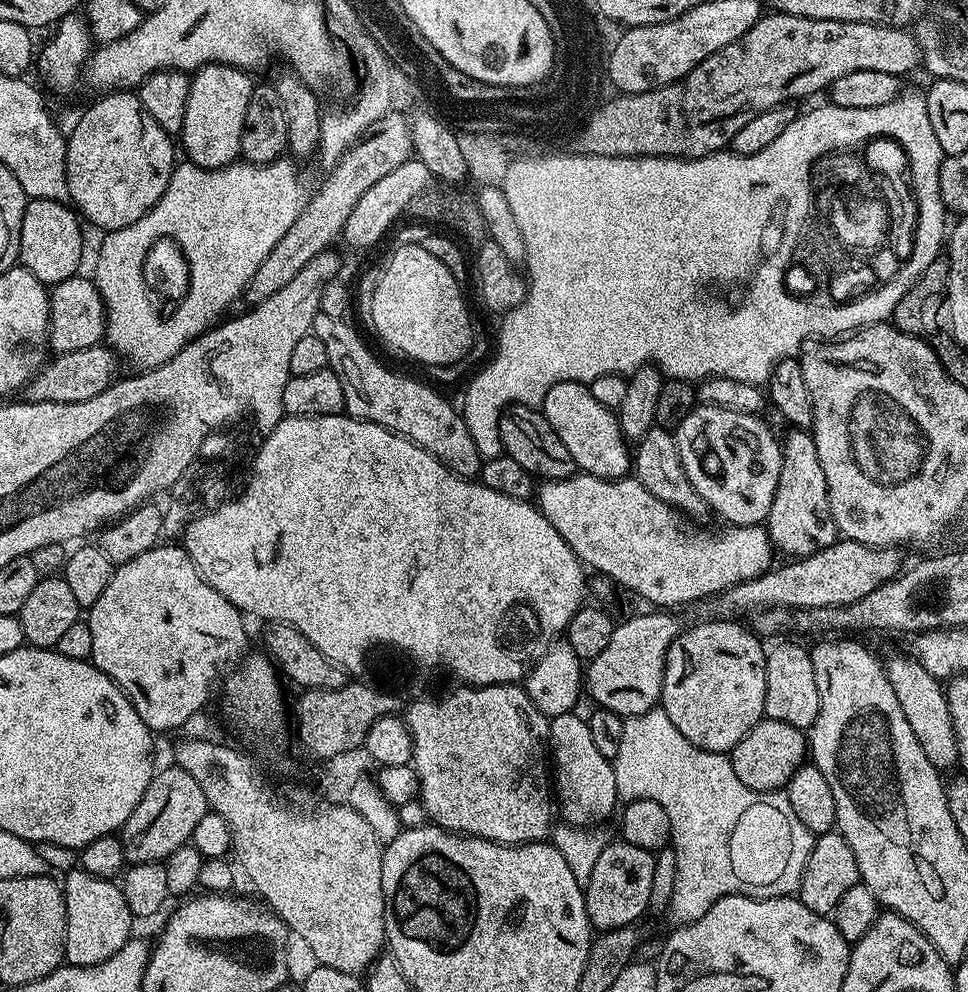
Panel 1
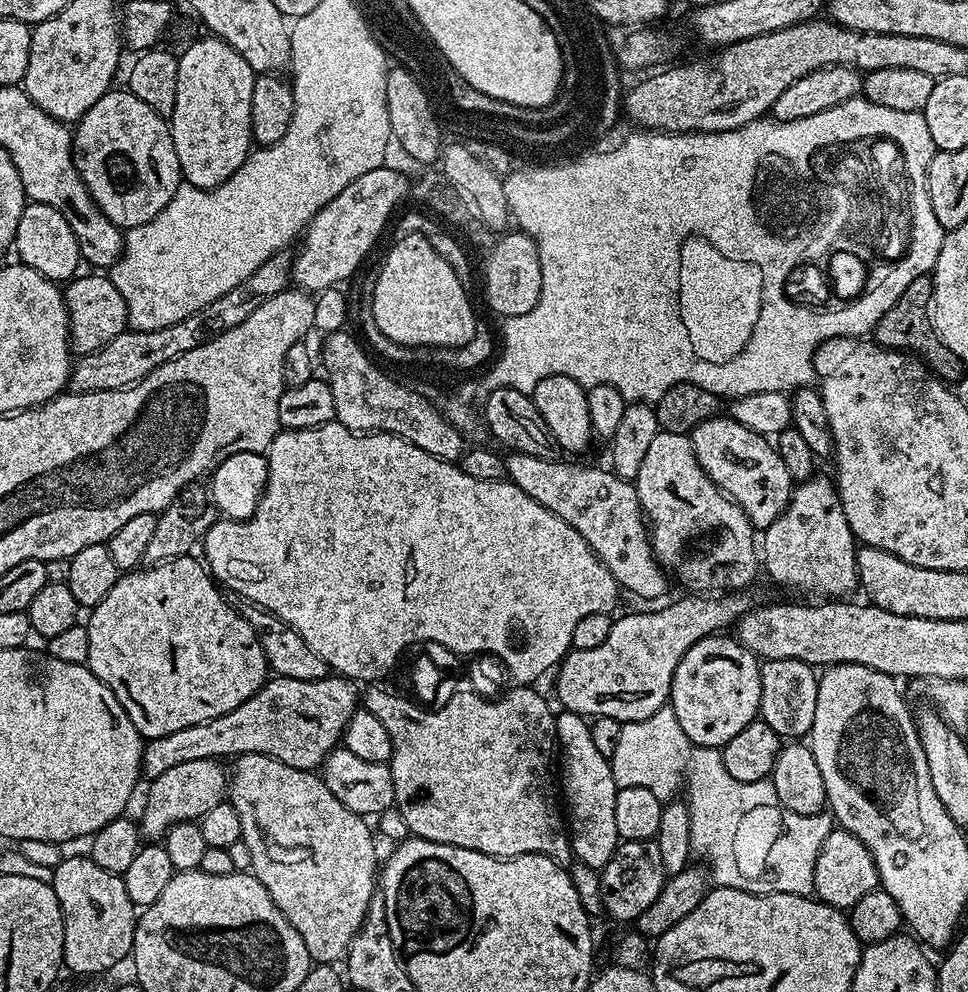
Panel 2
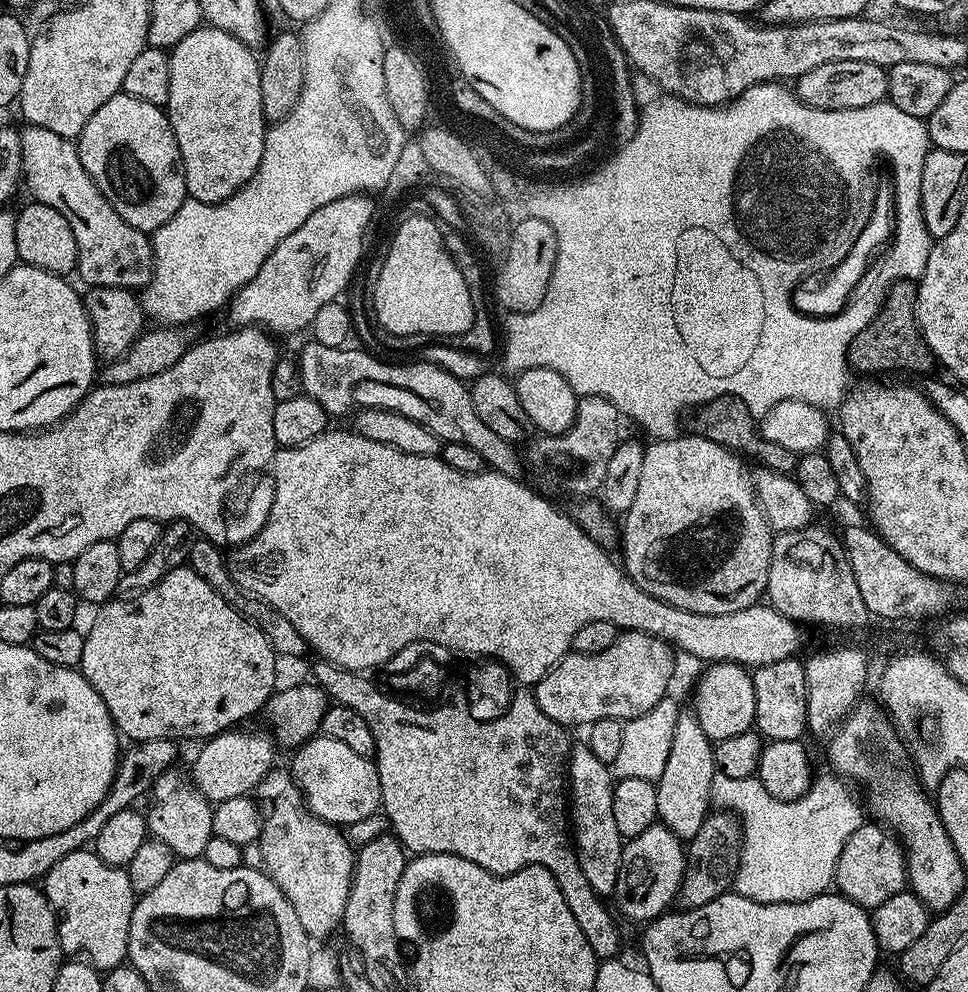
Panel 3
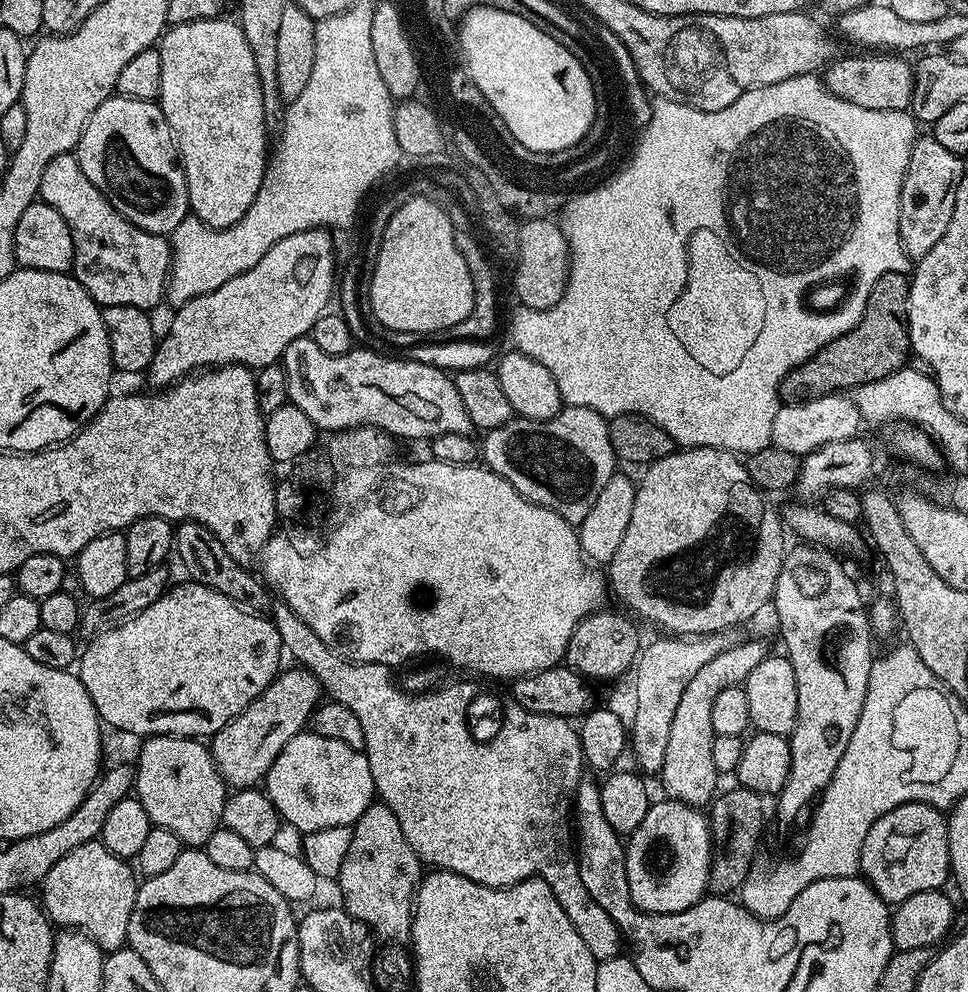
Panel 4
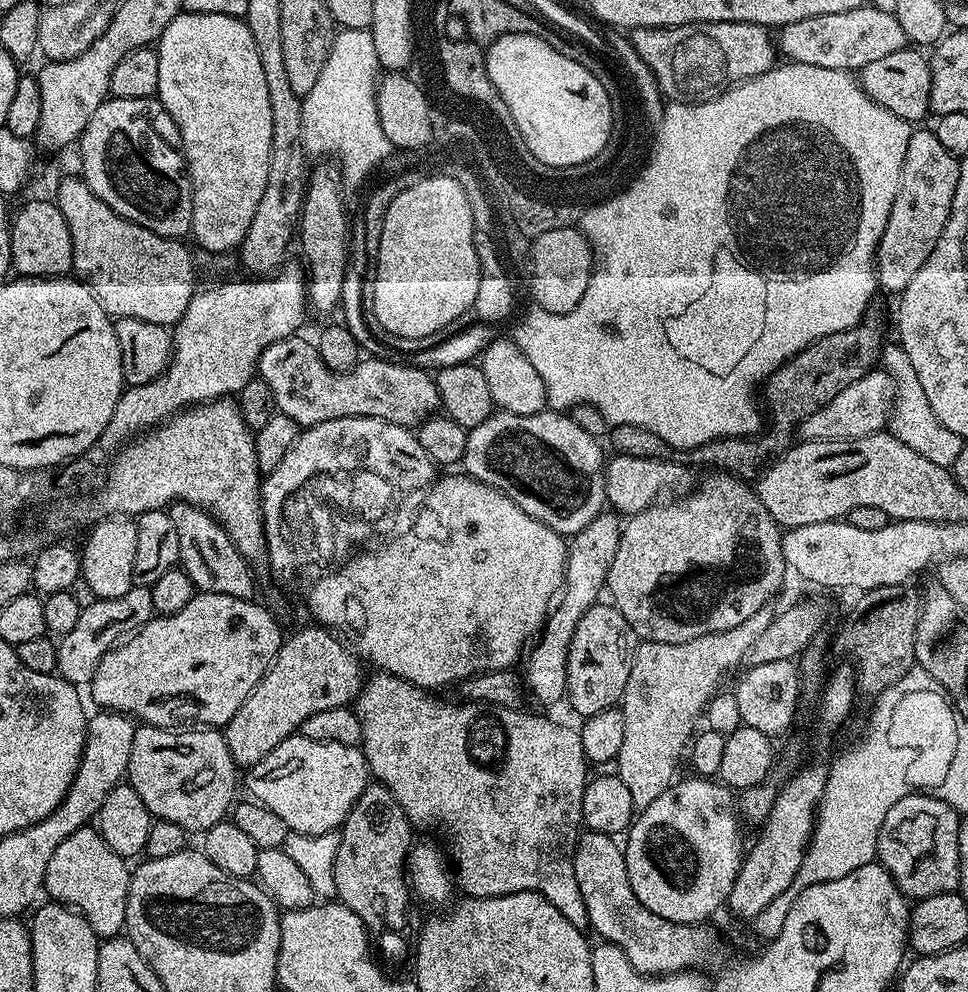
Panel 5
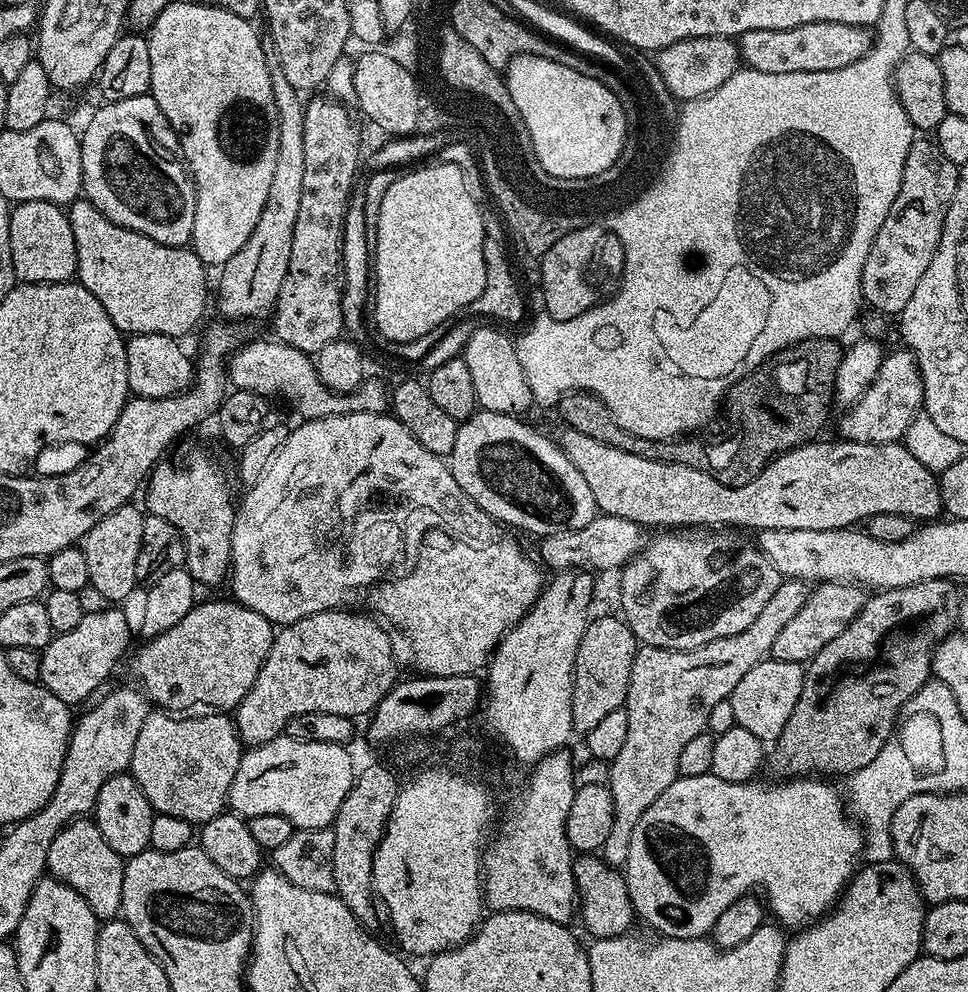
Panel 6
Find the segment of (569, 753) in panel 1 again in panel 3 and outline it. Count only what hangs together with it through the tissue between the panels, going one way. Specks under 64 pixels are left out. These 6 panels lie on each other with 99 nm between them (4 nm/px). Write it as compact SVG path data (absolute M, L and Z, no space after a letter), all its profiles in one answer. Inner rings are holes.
M587 746L573 747L568 757L566 788L570 793L570 831L574 837L576 860L601 898L611 897L616 890L625 846L618 834L618 825L614 823L613 769L598 762L598 757Z

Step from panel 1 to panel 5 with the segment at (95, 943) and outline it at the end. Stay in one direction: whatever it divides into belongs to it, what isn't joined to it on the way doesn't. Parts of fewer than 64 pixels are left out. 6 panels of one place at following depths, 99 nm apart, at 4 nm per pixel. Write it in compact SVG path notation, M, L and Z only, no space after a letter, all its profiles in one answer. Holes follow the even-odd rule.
M85 826L74 830L70 838L66 838L50 854L50 862L46 866L44 875L43 891L49 892L51 899L57 904L65 905L86 918L88 925L96 931L97 937L111 938L121 935L125 931L126 922L126 902L128 901L128 882L130 879L130 868L127 868L125 857L114 854L110 846L100 837L99 831L95 827Z

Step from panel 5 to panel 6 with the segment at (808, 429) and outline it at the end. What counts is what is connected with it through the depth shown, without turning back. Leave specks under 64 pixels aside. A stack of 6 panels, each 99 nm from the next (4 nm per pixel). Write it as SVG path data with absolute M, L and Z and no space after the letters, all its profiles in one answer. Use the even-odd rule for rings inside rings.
M907 350L899 351L889 351L885 355L878 374L872 379L872 384L856 399L855 404L845 411L848 413L840 420L839 433L843 439L862 442L863 444L894 444L903 441L907 434L907 428L921 411L924 402L924 383L920 377L920 367L916 364L916 357Z

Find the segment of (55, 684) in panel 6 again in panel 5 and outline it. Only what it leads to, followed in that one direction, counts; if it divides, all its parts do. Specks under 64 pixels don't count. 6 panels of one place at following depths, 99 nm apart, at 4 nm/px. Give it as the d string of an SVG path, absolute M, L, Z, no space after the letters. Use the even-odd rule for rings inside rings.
M133 585L119 598L97 599L93 606L81 609L77 625L57 643L57 673L77 686L91 683L98 662L122 637L131 635L153 619L155 610L149 585Z

